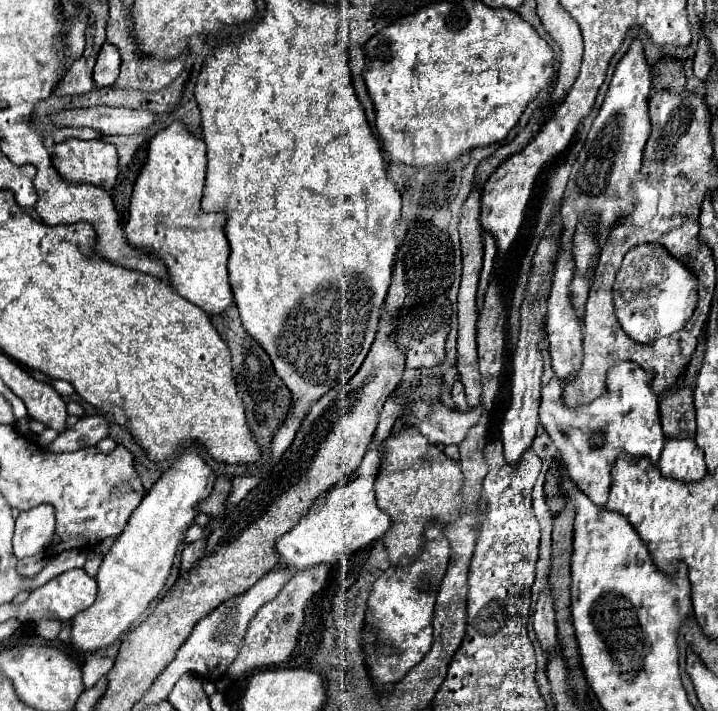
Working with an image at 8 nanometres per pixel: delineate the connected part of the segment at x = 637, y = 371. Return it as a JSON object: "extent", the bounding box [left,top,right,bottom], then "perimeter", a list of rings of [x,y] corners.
{"extent":[540,361,664,507],"perimeter":[[[634,361],[614,363],[606,375],[606,391],[592,403],[578,407],[568,407],[564,403],[560,379],[552,377],[546,385],[542,385],[540,423],[554,441],[570,479],[574,479],[576,487],[598,507],[602,507],[608,499],[610,469],[616,455],[626,451],[630,455],[650,457],[650,461],[656,463],[664,443],[652,375]]]}

